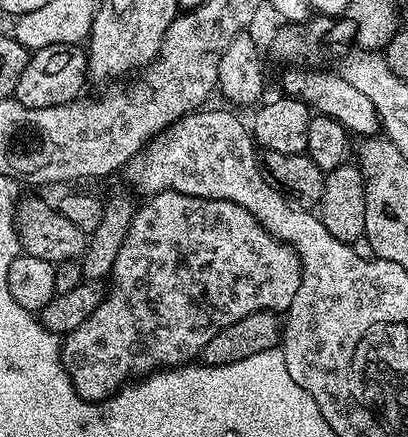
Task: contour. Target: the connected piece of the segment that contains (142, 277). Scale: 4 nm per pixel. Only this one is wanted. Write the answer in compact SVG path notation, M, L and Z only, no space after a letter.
M157 192L144 203L136 209L127 238L115 254L113 285L108 285L95 314L61 340L61 361L84 400L105 400L134 378L190 363L231 322L256 312L288 312L295 290L299 290L297 251L274 238L243 206L178 192Z

